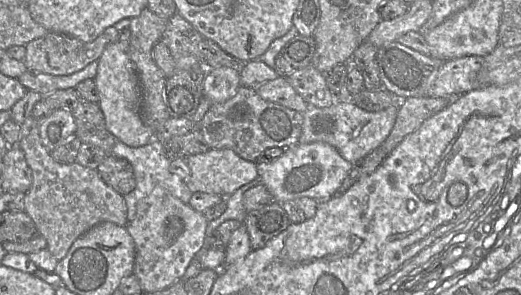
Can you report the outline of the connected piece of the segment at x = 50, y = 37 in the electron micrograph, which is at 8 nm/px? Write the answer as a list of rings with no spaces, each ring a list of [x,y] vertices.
[[[114,26],[106,28],[91,42],[82,42],[77,38],[65,34],[48,32],[46,35],[26,44],[26,55],[23,61],[28,71],[54,76],[70,75],[82,70],[91,62],[97,61],[105,47],[110,43],[118,41],[118,39],[119,31]]]

